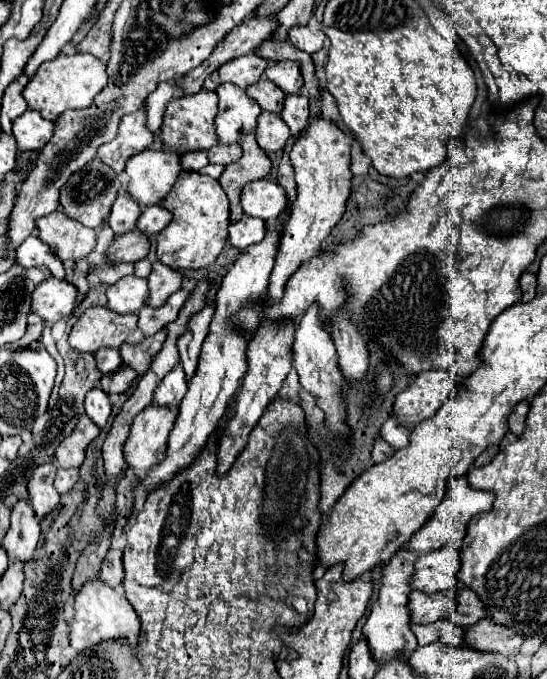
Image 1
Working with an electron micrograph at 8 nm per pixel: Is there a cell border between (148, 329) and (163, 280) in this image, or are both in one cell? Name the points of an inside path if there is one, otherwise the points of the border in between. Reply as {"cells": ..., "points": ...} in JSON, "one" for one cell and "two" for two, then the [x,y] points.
{"cells":"two","points":[[146,306],[161,307],[161,305],[164,305],[167,302],[167,299],[172,294],[175,294],[179,289],[182,288]]}

